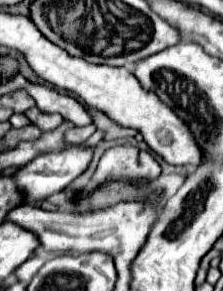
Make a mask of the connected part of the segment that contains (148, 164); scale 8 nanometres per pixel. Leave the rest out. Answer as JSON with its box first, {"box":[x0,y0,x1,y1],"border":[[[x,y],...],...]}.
{"box":[92,146,160,186],"border":[[[114,146],[102,154],[92,182],[96,186],[108,176],[140,176],[142,180],[156,180],[158,174],[160,166],[150,152],[140,150],[138,146]]]}

